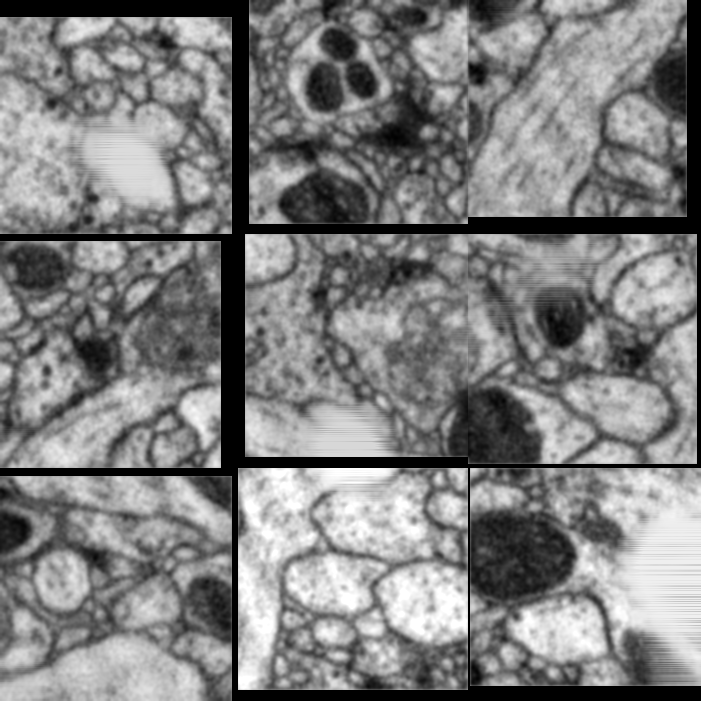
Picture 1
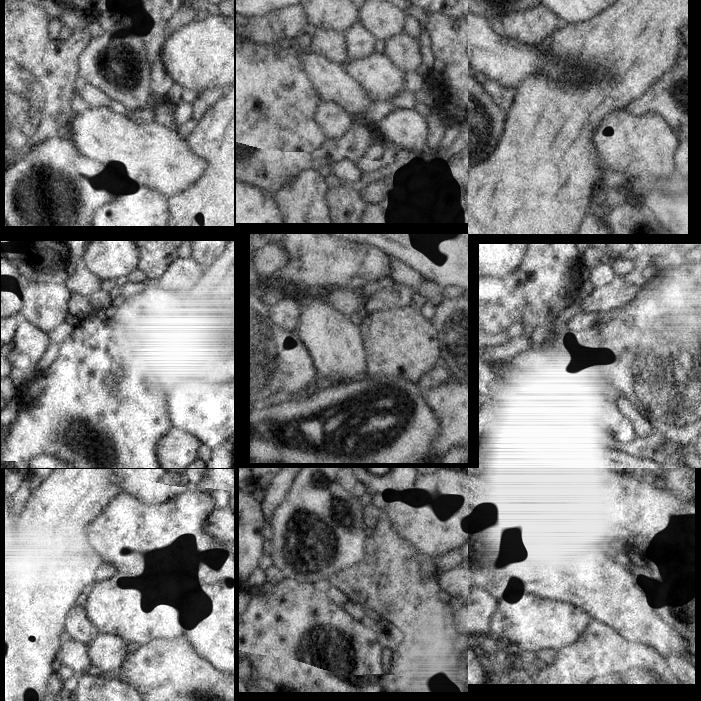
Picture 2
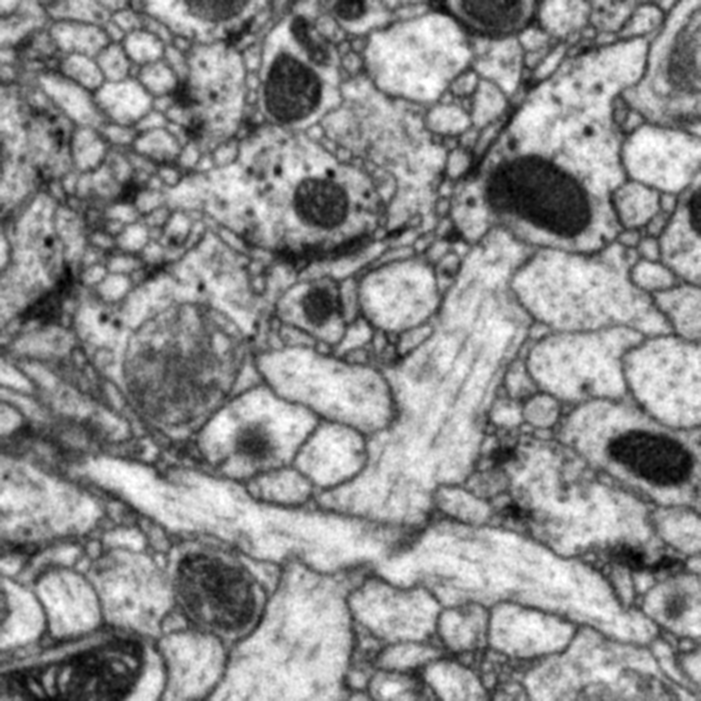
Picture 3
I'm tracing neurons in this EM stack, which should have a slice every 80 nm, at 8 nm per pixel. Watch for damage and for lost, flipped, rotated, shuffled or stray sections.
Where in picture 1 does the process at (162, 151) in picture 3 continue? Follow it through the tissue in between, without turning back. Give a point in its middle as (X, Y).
(195, 187)

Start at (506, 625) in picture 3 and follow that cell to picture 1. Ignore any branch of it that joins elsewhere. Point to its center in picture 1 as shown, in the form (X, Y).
(567, 629)

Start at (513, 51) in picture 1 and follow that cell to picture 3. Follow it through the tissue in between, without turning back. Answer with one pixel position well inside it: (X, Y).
(287, 487)

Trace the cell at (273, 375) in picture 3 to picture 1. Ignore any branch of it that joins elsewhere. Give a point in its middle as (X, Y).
(626, 407)

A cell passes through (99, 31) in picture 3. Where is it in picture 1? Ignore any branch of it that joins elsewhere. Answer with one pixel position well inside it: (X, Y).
(88, 65)

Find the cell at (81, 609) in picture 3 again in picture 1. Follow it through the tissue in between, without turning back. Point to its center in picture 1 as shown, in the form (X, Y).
(62, 573)

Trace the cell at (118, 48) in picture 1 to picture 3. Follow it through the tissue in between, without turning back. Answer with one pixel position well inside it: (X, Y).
(145, 47)

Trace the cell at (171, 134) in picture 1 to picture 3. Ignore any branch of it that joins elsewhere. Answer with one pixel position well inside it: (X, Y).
(128, 102)

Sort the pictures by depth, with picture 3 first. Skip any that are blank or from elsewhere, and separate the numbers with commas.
3, 2, 1

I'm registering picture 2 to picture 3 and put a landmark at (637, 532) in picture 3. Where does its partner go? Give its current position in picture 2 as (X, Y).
(648, 525)

